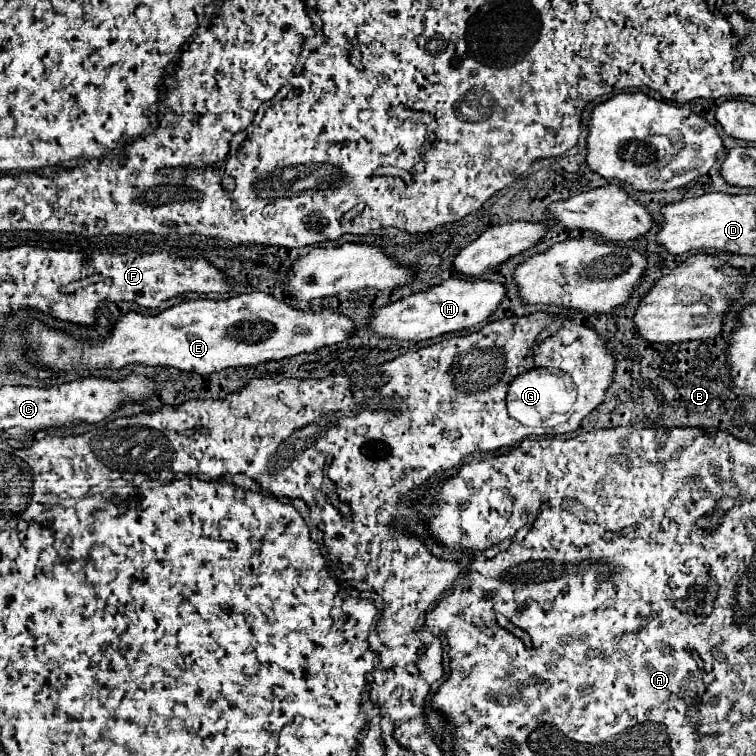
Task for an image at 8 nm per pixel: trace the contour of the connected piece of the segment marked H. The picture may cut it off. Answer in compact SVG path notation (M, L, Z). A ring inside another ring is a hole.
M445 280L439 286L433 286L429 290L411 294L399 302L393 302L385 308L375 310L371 318L371 328L379 338L397 338L397 340L413 340L423 342L429 338L437 338L443 334L453 334L463 328L481 324L487 320L501 300L505 298L507 288L493 280Z

